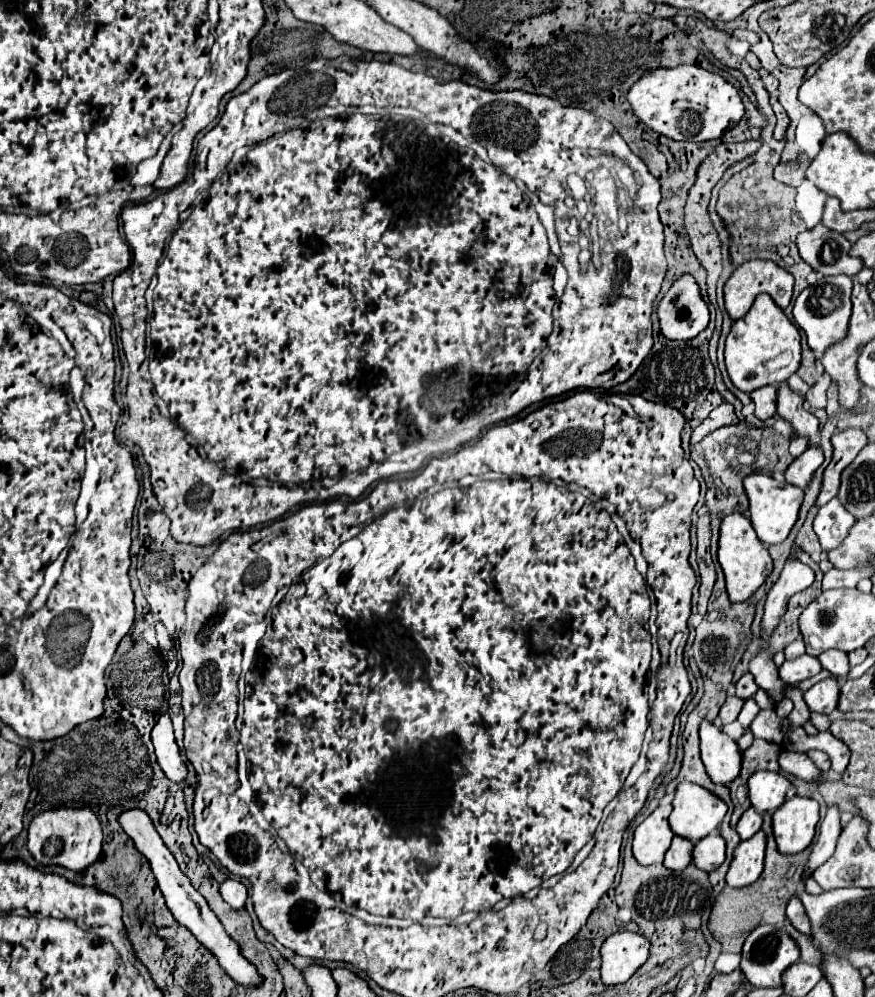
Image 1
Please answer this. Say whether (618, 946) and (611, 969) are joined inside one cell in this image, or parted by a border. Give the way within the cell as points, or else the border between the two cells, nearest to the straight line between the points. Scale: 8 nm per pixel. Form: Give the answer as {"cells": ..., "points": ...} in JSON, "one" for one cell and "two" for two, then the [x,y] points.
{"cells":"one","points":[[620,958]]}

